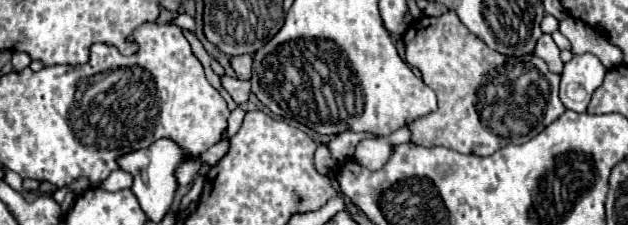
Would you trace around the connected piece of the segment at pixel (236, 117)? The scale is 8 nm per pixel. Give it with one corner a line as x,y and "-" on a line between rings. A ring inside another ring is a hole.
237,107
237,109
231,113
231,117
229,117
229,127
227,127
227,133
229,133
229,137
231,137
231,135
235,135
235,133
239,131
239,127
241,127
241,121
243,121
243,115
245,115
245,111
243,111
241,107

